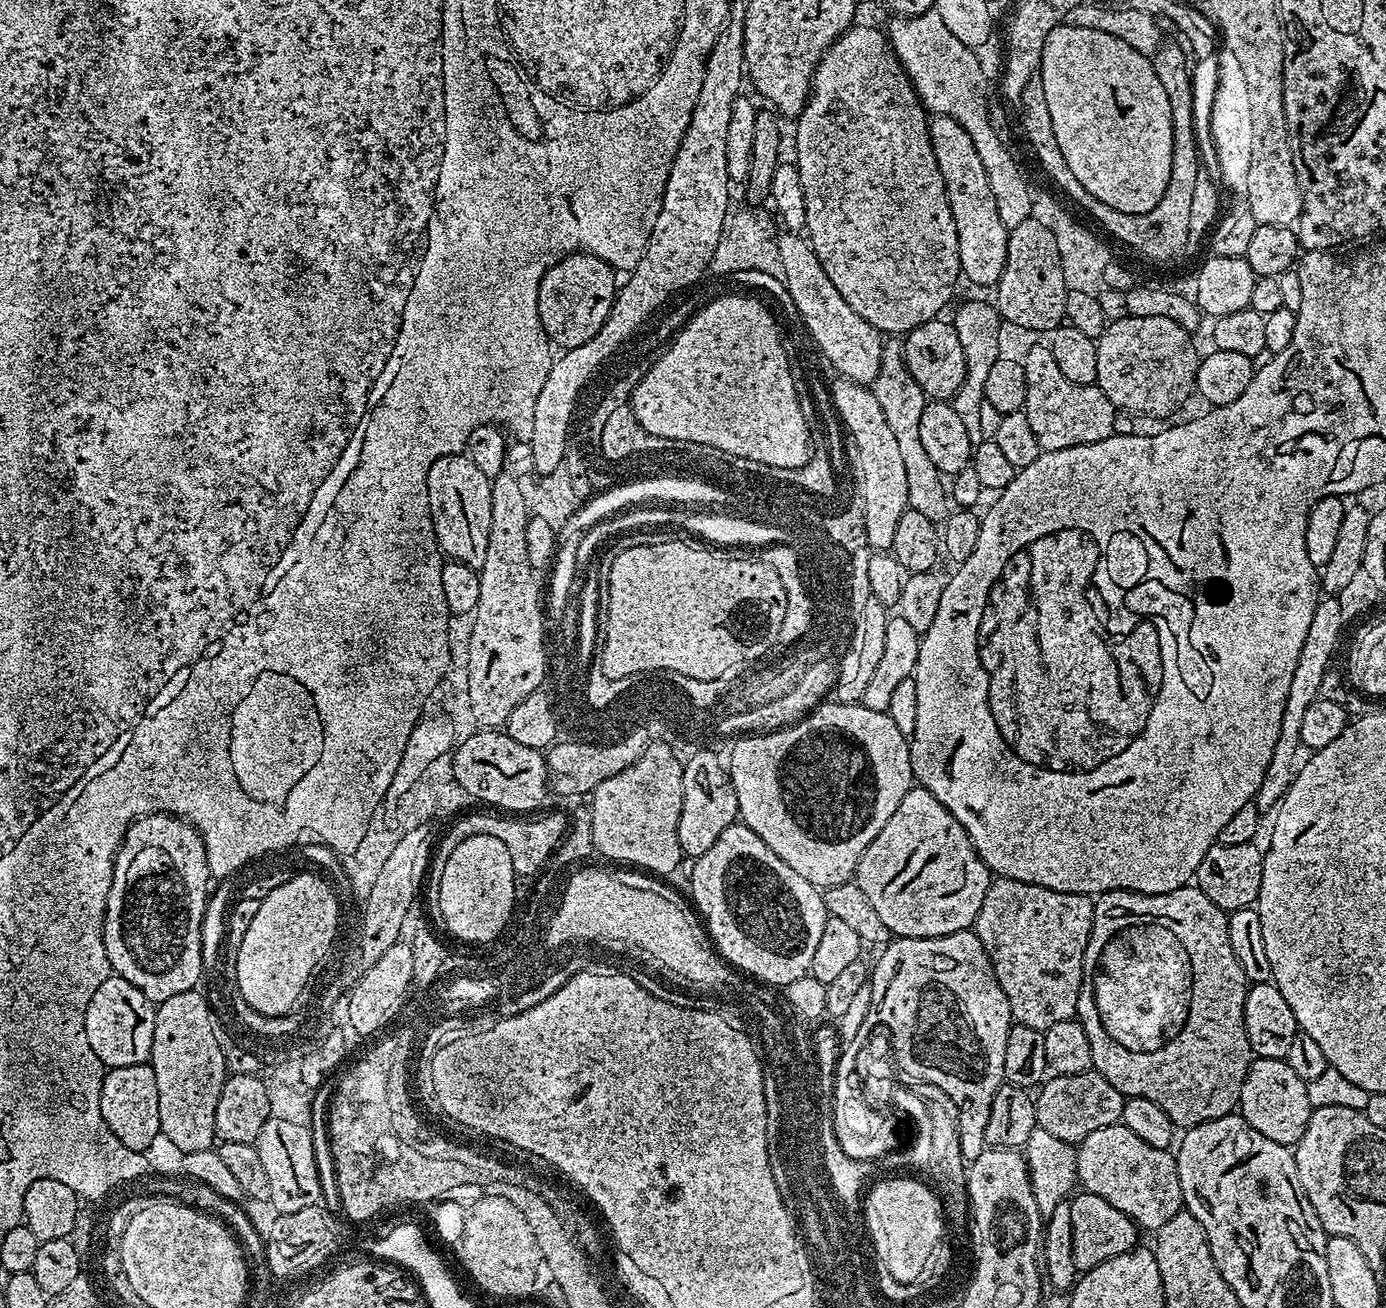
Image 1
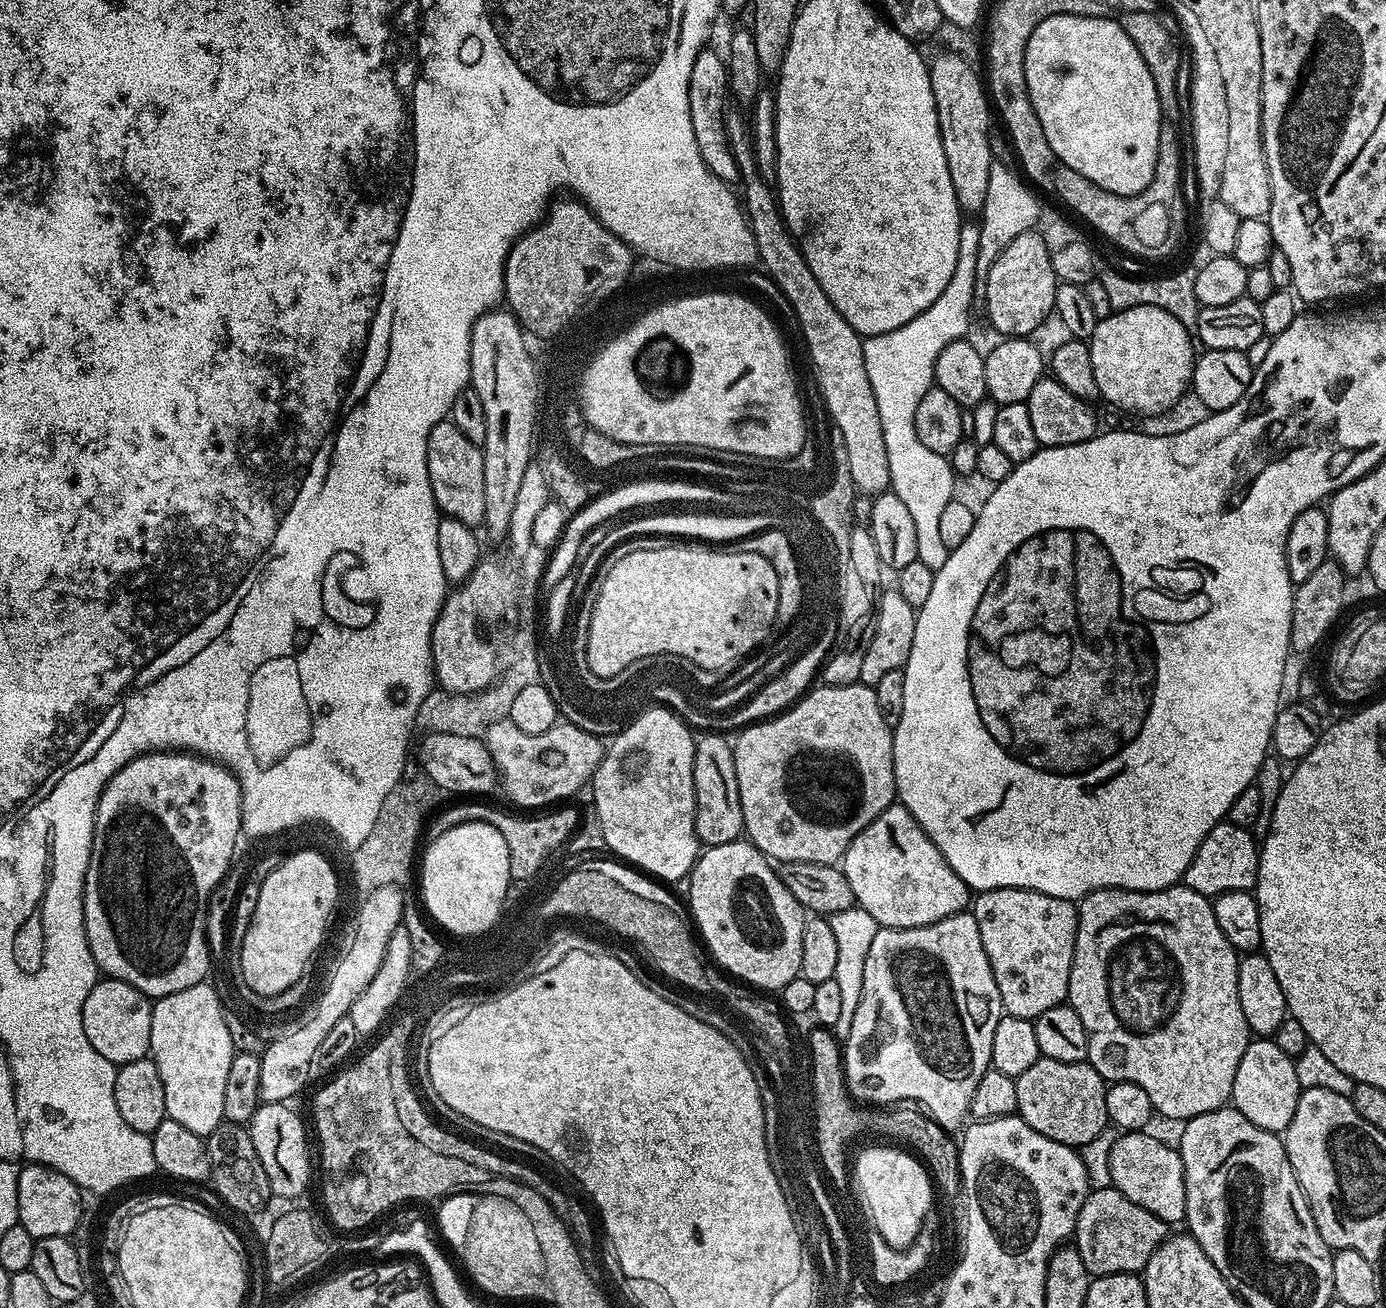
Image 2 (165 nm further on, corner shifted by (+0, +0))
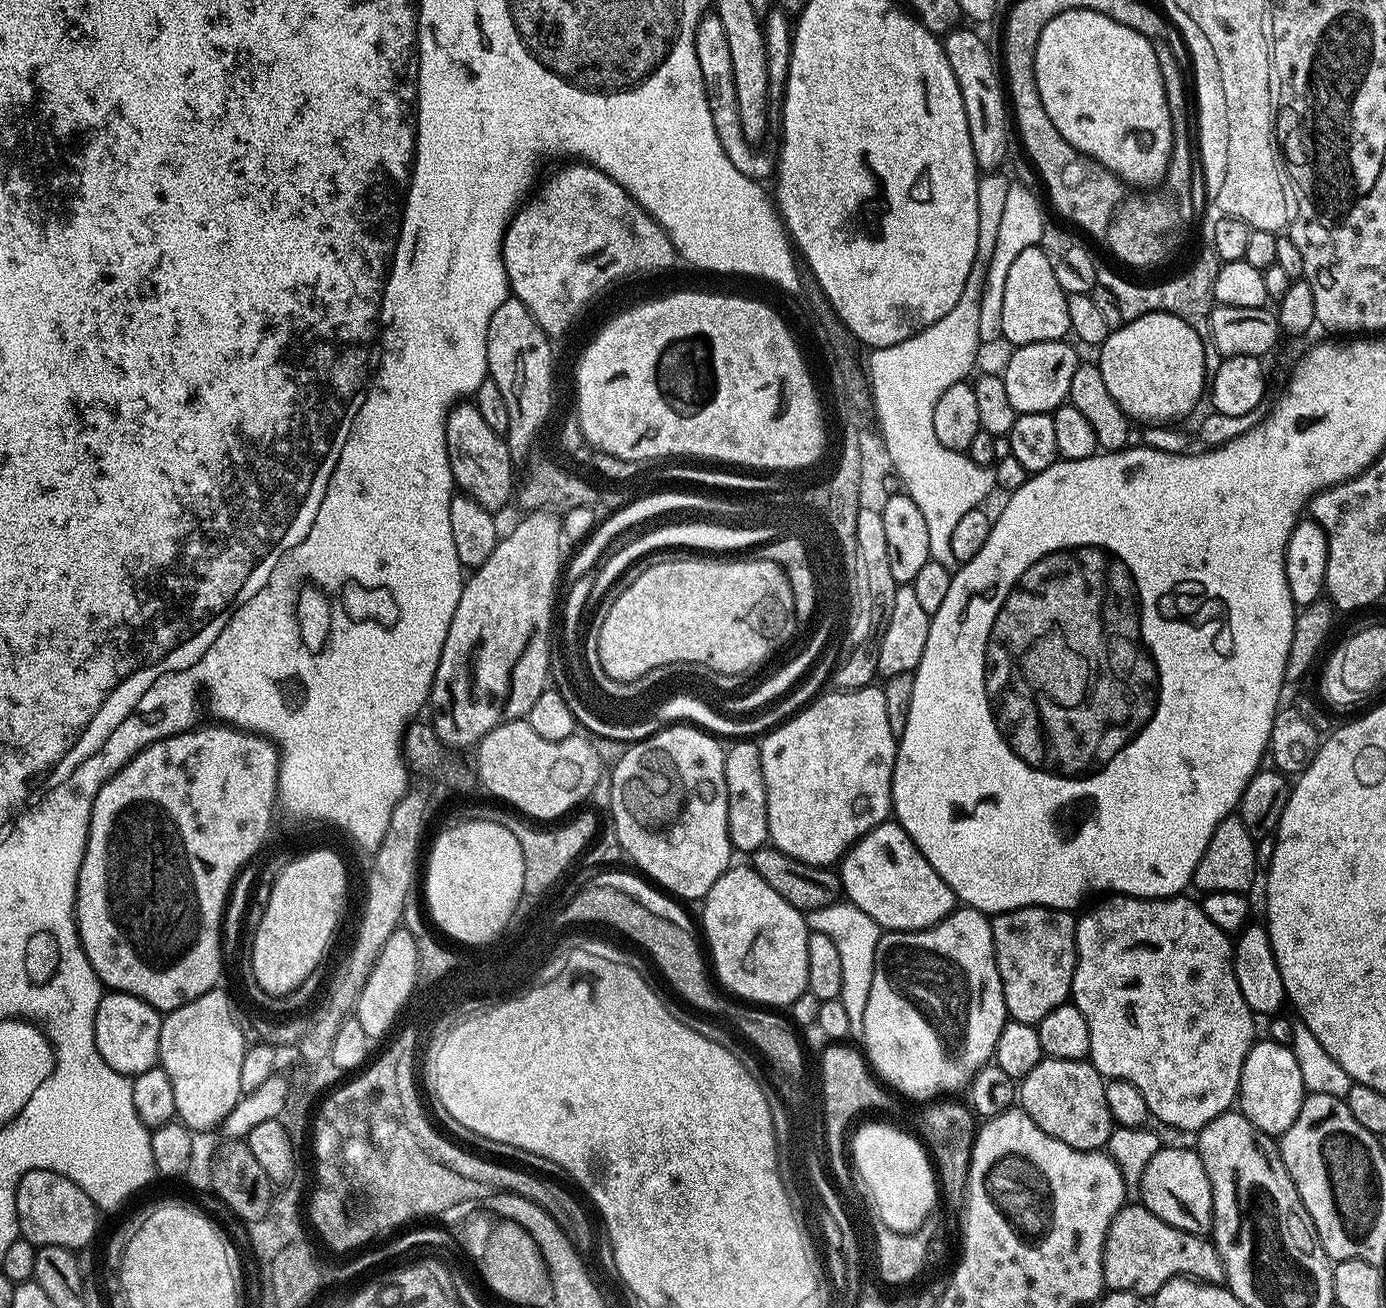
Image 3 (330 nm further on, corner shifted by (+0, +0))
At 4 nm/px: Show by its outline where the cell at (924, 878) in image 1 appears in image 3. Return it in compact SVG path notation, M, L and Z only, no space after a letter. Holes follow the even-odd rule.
M885 822L874 826L866 835L851 845L839 861L838 875L847 903L858 906L858 910L865 912L874 923L879 924L884 930L917 932L920 928L929 928L931 924L944 920L958 904L950 886L946 886L946 882L942 882L942 878L936 873L934 866L930 866L930 862L926 862L926 858L914 846L914 842L906 834L904 827L895 822Z

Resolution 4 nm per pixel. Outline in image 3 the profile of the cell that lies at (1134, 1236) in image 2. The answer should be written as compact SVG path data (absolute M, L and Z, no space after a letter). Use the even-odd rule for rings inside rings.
M1143 1203L1131 1204L1121 1208L1112 1219L1108 1236L1104 1240L1104 1282L1109 1289L1127 1292L1140 1286L1136 1284L1142 1283L1147 1276L1157 1276L1160 1282L1177 1278L1202 1278L1205 1284L1220 1286L1225 1283L1224 1263L1220 1261L1218 1250L1211 1239L1195 1236L1193 1232L1184 1232L1162 1222L1162 1218L1155 1216Z

